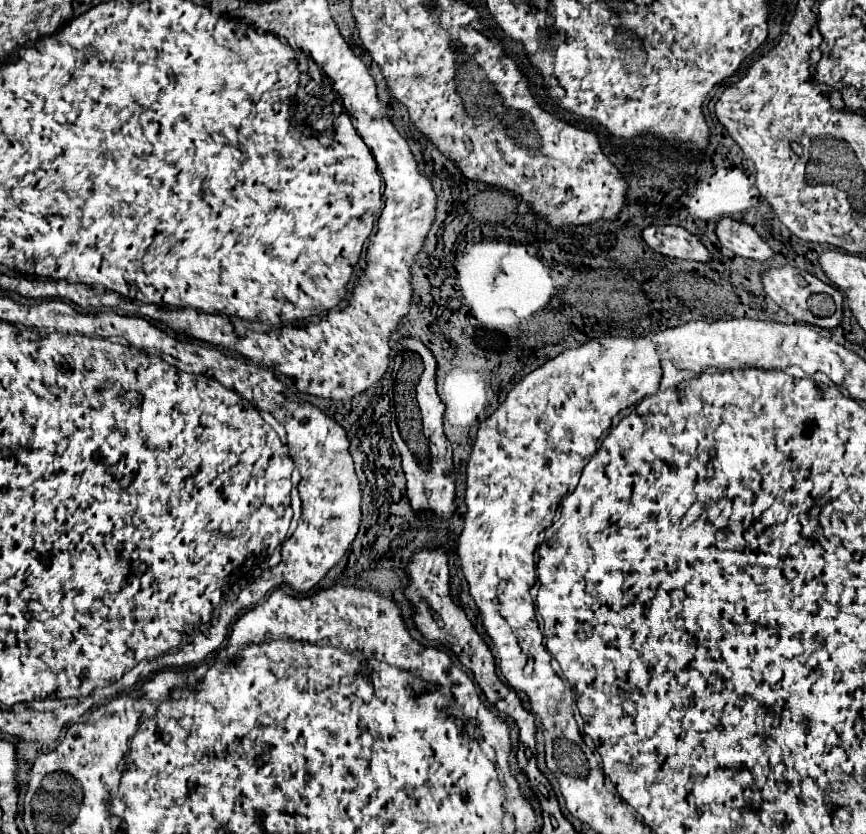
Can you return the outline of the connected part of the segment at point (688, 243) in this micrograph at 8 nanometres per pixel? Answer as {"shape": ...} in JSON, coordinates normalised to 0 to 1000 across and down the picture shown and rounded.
{"shape":[[[748,271],[741,276],[741,288],[748,297],[771,309],[790,309],[818,314],[820,305],[813,293],[788,271]]]}

